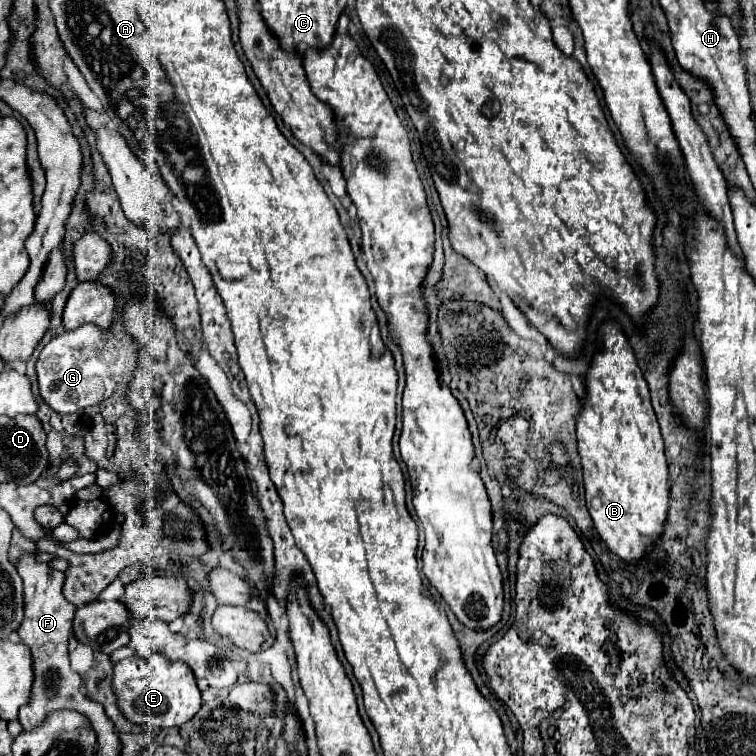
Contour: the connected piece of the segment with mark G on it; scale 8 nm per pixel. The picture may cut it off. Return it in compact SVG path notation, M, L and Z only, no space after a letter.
M84 324L72 332L52 338L40 352L36 376L42 400L58 414L74 414L106 400L120 382L126 368L136 364L136 344L128 338L112 336L94 324Z

